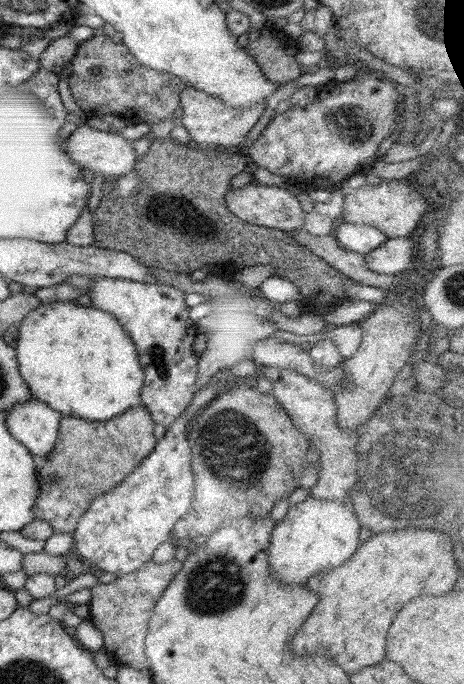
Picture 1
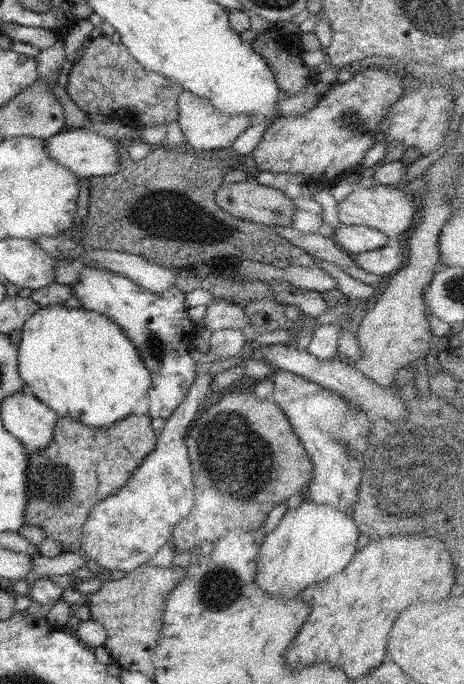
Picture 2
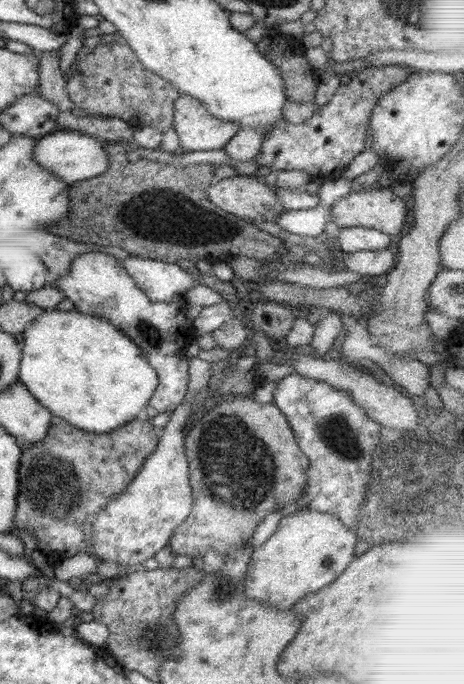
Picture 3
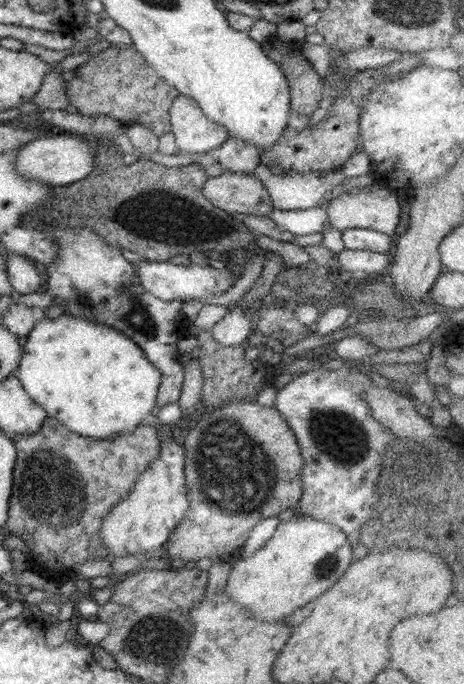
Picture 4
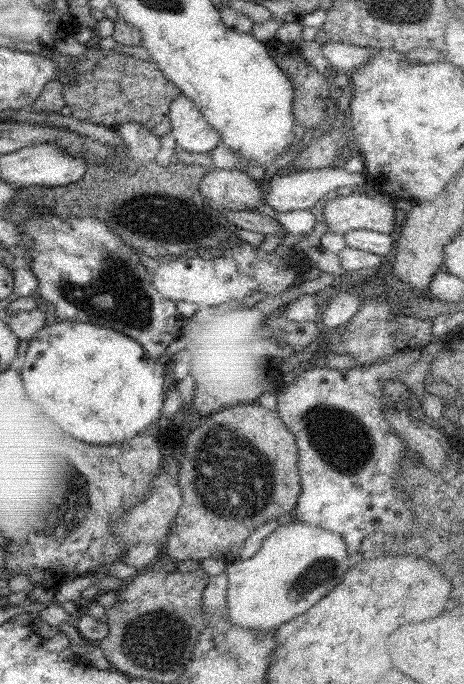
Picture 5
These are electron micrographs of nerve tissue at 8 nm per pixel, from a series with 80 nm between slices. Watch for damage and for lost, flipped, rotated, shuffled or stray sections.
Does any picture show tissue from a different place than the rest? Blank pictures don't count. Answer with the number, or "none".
none

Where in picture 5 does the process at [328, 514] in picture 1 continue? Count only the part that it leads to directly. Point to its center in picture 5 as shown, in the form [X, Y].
[296, 566]

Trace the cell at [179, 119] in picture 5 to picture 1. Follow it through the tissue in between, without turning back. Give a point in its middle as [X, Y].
[207, 120]

